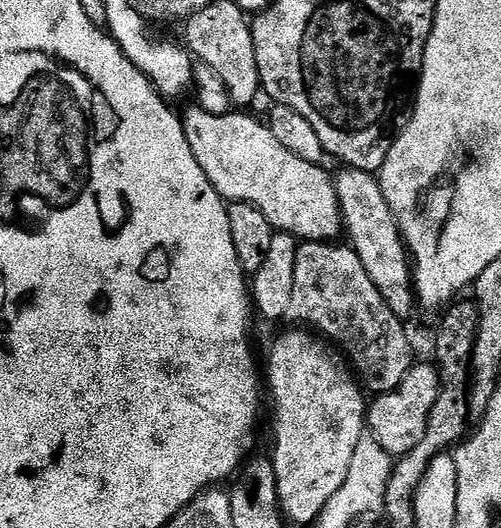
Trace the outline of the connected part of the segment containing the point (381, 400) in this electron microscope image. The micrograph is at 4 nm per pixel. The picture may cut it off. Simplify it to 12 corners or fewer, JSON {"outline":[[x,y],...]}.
{"outline":[[419,362],[368,407],[391,457],[424,437],[440,402],[437,366]]}

